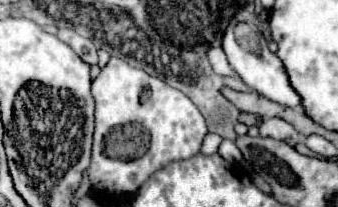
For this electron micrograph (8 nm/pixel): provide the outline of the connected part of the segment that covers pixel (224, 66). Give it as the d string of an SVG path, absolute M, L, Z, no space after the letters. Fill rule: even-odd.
M211 47L211 49L207 51L207 57L209 57L213 69L215 69L219 75L233 75L233 69L229 67L227 57L225 57L225 53L223 53L221 47Z

